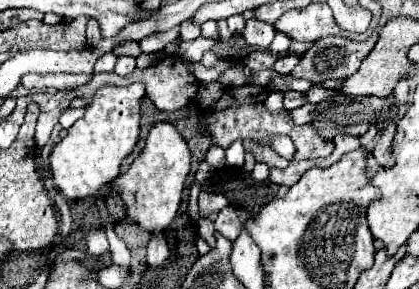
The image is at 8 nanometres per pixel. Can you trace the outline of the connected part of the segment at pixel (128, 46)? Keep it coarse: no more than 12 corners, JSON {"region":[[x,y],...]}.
{"region":[[123,41],[113,47],[115,55],[139,57],[137,41]]}

